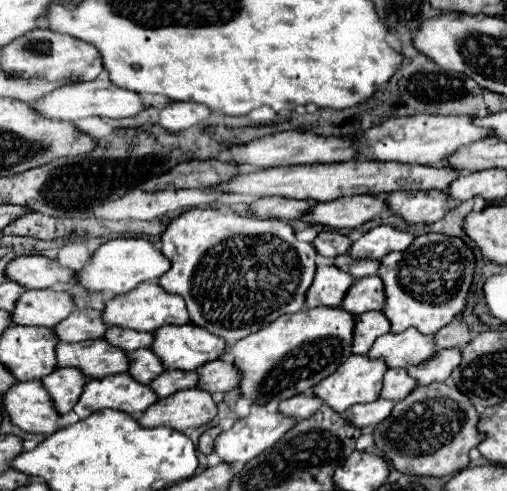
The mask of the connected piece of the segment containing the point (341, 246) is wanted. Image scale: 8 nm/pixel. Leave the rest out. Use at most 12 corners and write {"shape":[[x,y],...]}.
{"shape":[[322,230],[312,242],[326,258],[348,254],[352,240],[334,230]]}

